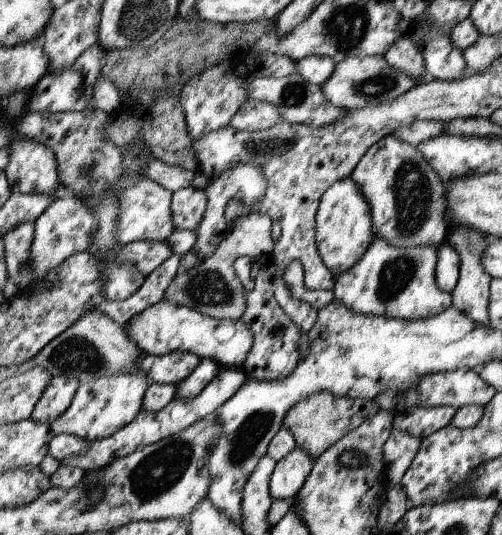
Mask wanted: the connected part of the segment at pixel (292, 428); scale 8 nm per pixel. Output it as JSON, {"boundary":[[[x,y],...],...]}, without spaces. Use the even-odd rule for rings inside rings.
{"boundary":[[[318,391],[295,402],[284,415],[282,427],[292,433],[296,446],[316,462],[317,458],[330,446],[336,444],[349,431],[358,428],[362,422],[372,418],[379,409],[374,401],[354,399],[352,396],[339,397],[330,391]]]}

